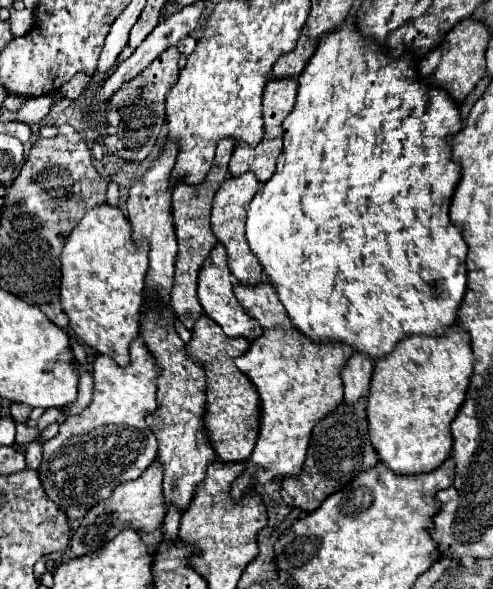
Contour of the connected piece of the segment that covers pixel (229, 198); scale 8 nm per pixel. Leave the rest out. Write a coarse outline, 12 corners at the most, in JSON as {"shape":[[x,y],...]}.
{"shape":[[254,173],[222,183],[212,231],[228,249],[234,279],[256,285],[262,265],[246,241]]}

